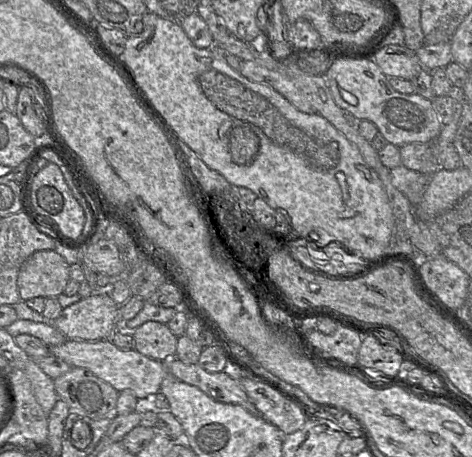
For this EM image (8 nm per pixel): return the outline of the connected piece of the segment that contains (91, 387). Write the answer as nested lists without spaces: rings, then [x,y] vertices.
[[[71,367],[66,373],[54,379],[54,387],[58,397],[69,406],[69,413],[76,412],[95,420],[112,420],[117,415],[115,407],[118,391],[86,368]]]

